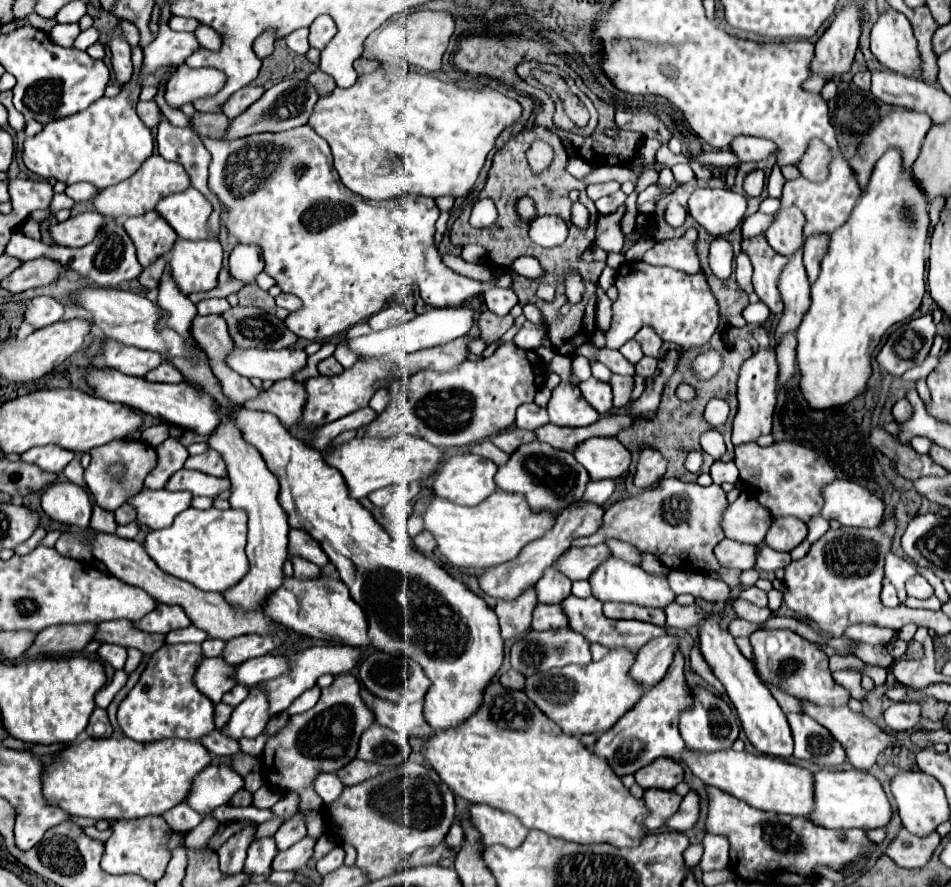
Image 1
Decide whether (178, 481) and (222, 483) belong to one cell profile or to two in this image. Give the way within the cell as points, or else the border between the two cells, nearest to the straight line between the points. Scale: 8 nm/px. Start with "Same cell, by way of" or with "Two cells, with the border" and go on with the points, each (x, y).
Same cell, by way of (179, 487)

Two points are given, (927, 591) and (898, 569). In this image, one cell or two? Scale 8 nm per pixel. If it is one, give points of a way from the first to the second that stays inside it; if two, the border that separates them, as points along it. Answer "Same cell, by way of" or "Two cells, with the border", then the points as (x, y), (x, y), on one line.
Two cells, with the border (908, 597), (905, 583), (909, 579), (911, 579), (912, 576), (917, 575)

